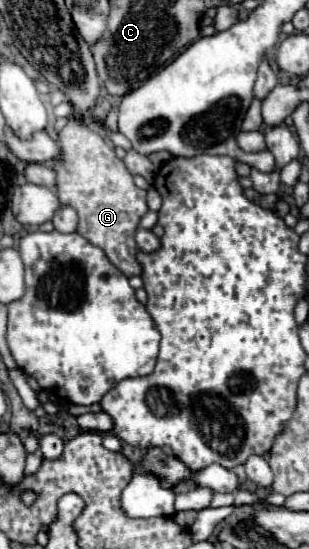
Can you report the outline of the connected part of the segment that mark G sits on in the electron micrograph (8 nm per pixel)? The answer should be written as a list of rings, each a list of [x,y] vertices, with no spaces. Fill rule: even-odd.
[[[72,120],[66,128],[60,130],[58,144],[62,148],[62,156],[54,160],[56,170],[56,192],[62,204],[72,206],[78,212],[80,224],[78,234],[88,238],[94,246],[102,248],[110,262],[130,276],[140,276],[142,266],[136,262],[136,240],[134,234],[138,230],[140,218],[148,212],[146,192],[136,188],[132,174],[126,170],[124,162],[114,154],[114,148],[104,140],[102,134],[88,128],[86,124],[76,124]]]

